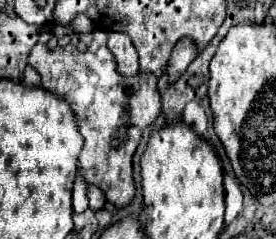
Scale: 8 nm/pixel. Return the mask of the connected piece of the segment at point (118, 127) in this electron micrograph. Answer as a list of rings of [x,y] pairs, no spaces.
[[[97,28],[93,34],[87,52],[79,52],[71,44],[63,48],[57,46],[55,50],[37,44],[29,54],[29,64],[41,74],[43,88],[51,90],[57,98],[63,98],[77,118],[77,128],[85,140],[79,154],[79,166],[87,182],[99,186],[115,206],[129,206],[136,191],[131,160],[143,128],[153,124],[161,114],[161,94],[149,74],[141,72],[133,78],[119,76],[115,58],[107,47],[107,30]]]

